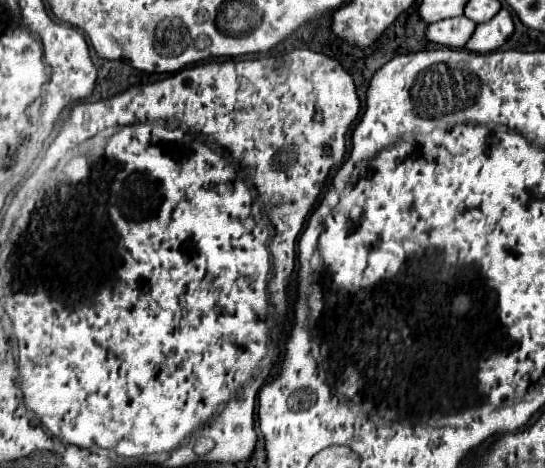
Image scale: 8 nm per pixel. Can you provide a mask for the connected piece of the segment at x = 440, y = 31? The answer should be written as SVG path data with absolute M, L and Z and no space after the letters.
M465 16L445 18L445 20L439 20L435 24L429 24L425 38L433 44L443 46L443 48L457 48L459 50L471 38L475 26L477 24Z

